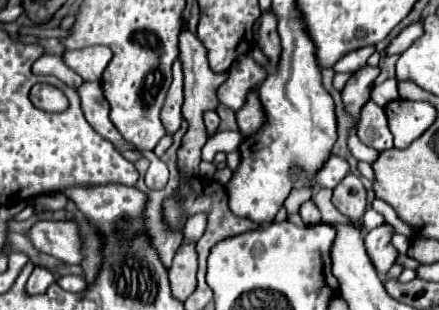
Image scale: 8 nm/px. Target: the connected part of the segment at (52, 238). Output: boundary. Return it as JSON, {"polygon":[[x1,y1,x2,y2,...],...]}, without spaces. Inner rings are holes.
{"polygon":[[42,220,30,230,34,246,66,264,82,264,82,238,76,220]]}

